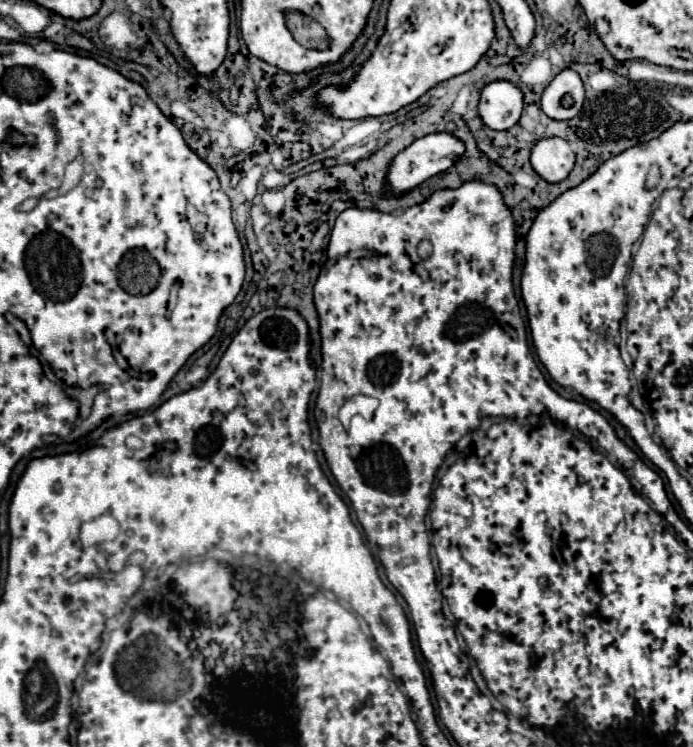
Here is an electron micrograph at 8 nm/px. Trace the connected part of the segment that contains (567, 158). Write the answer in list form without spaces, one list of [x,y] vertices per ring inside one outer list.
[[[541,138],[533,146],[531,166],[547,182],[561,182],[575,166],[575,152],[563,138]]]

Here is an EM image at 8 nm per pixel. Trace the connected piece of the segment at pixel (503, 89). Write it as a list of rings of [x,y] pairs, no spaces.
[[[509,80],[487,84],[479,98],[479,116],[493,130],[509,130],[521,118],[523,92]]]

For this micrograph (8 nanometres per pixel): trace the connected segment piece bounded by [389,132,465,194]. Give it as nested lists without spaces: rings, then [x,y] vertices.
[[[447,132],[427,134],[419,140],[415,140],[409,148],[405,148],[403,152],[399,152],[395,156],[393,168],[389,168],[389,188],[393,188],[393,194],[403,194],[407,190],[413,190],[427,178],[451,168],[463,154],[465,154],[465,144],[457,136],[447,134]]]

